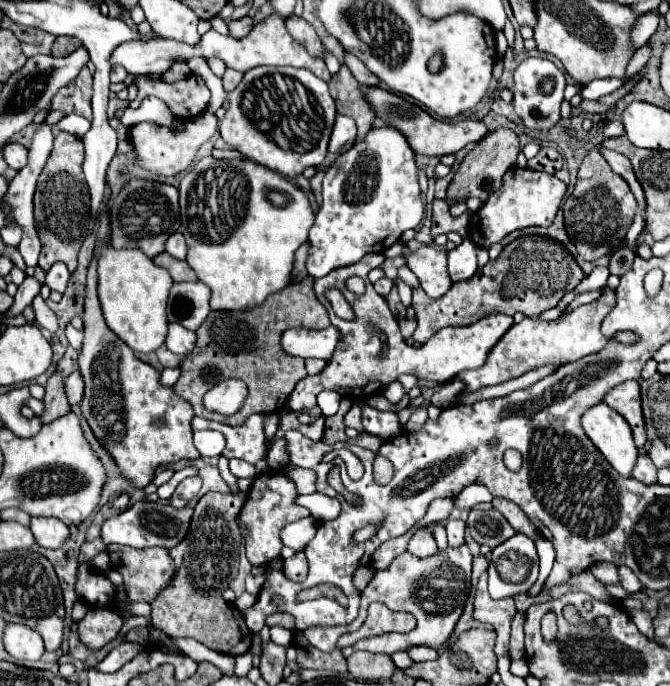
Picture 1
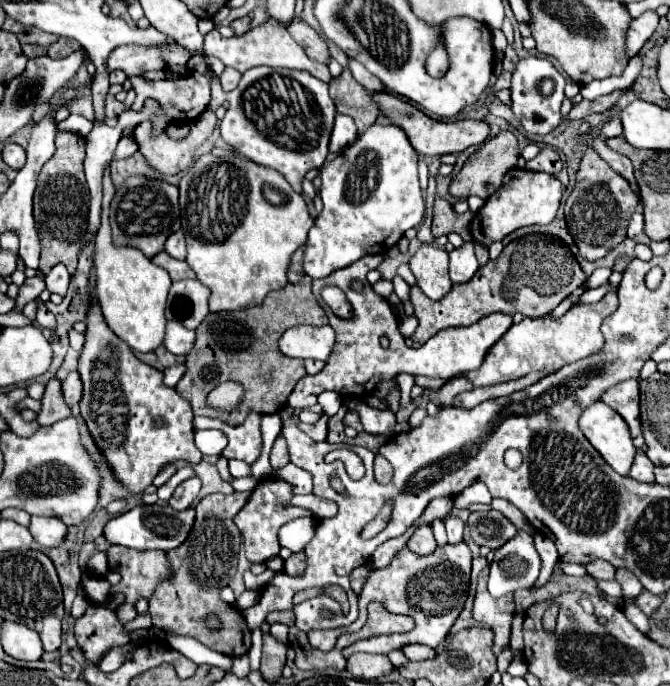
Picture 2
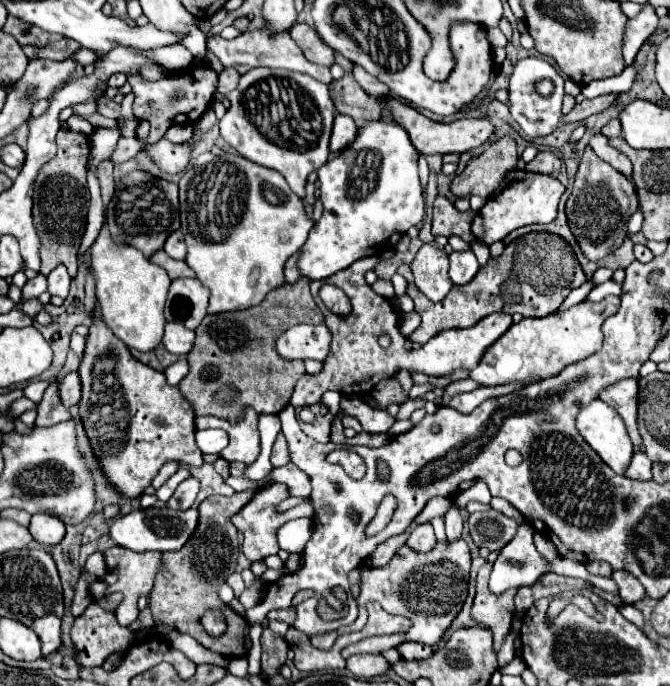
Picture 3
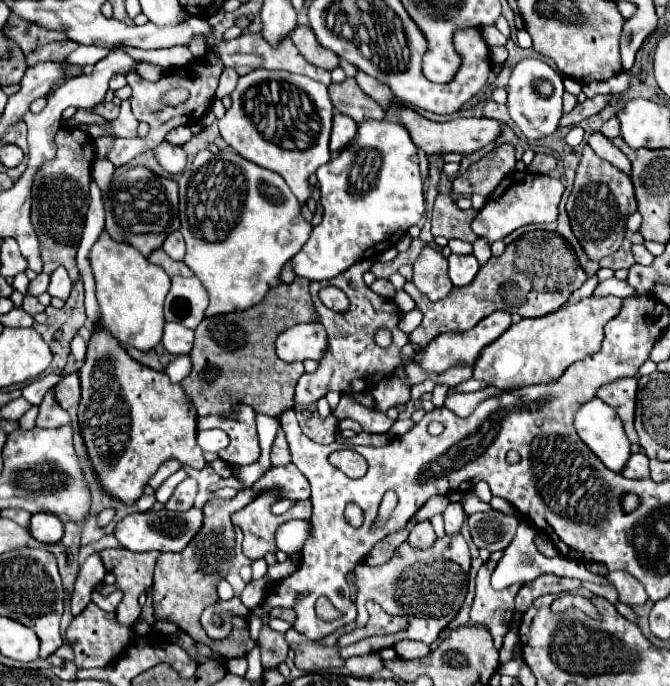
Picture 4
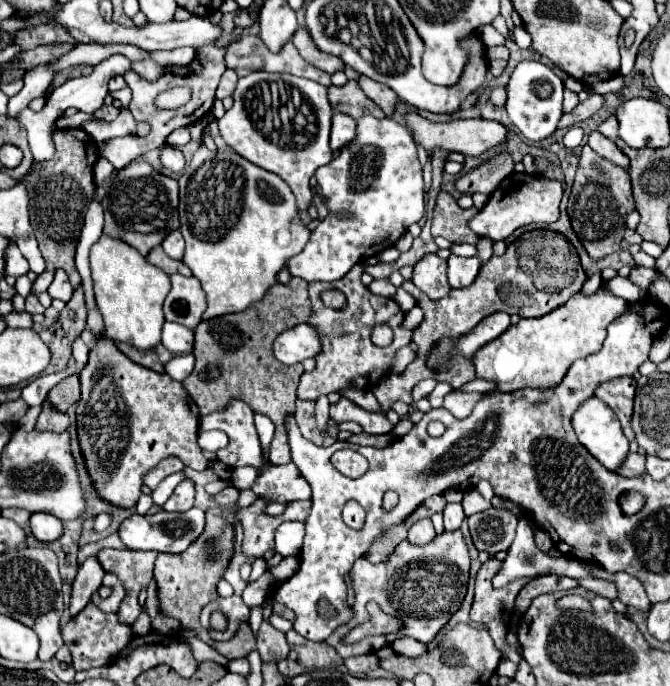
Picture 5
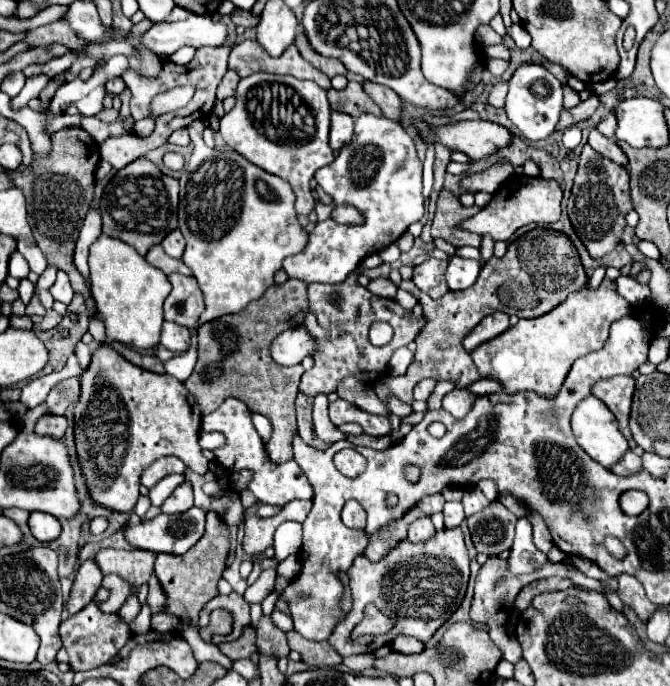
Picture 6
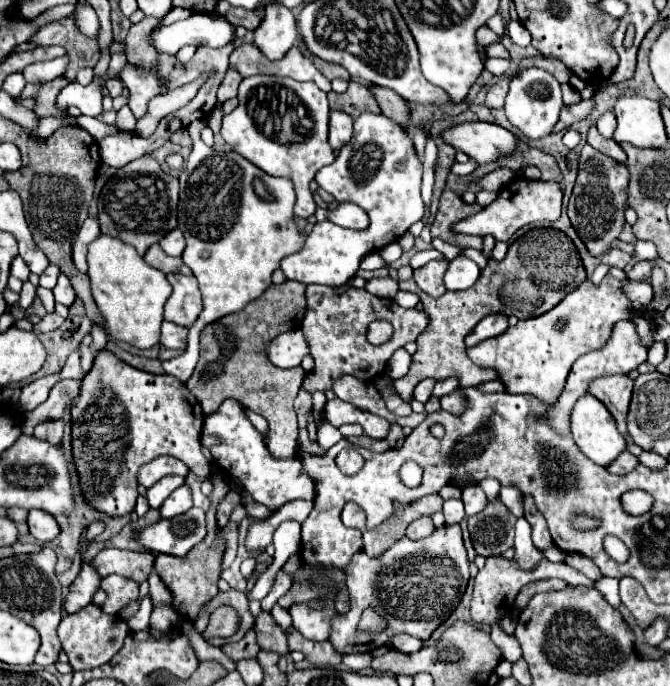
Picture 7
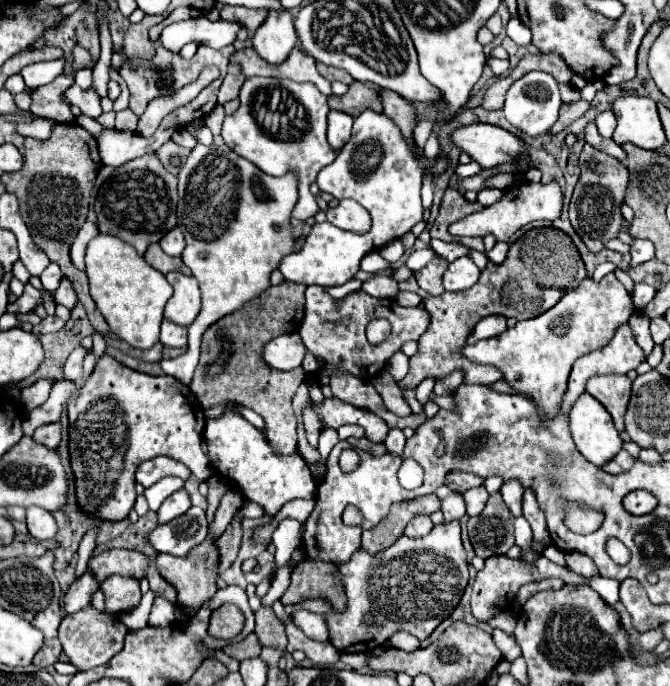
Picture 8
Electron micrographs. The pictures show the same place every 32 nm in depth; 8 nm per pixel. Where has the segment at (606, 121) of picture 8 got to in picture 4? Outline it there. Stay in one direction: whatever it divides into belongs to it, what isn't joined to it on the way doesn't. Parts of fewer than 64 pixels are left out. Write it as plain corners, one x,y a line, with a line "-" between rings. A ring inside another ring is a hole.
610,118
602,128
600,128
600,132
606,136
606,138
616,138
618,134
620,134
620,122
618,122
618,118

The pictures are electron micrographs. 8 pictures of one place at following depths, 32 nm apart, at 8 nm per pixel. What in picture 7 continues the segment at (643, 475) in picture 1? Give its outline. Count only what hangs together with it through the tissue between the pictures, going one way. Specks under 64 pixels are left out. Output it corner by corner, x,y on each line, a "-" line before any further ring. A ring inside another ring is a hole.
622,452
622,454
618,456
618,460
614,460
614,462
608,466
608,470
610,470
612,474
628,474
628,472
632,472
632,468
636,468
636,464
640,464
638,456
634,456
634,454
630,454
630,452

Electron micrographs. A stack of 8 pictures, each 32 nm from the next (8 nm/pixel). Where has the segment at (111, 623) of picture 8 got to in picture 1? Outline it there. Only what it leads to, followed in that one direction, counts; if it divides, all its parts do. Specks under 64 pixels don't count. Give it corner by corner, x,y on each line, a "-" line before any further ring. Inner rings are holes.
90,608
88,614
78,622
80,640
88,648
102,648
120,632
124,620
116,610

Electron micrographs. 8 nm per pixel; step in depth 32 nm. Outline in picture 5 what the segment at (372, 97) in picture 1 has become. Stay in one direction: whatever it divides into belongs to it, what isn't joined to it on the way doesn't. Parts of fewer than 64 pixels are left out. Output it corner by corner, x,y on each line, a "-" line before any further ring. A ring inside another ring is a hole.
408,112
404,118
406,118
408,130
412,132
414,142
424,146
428,152
434,152
434,150
440,148
440,150
446,150
446,152
460,152
464,156
478,156
486,148
496,146
496,144
504,142
504,138
506,138
506,128
500,122
484,120
484,118
474,118
474,120
458,118
458,120
450,120
450,122
444,122
444,124
430,122
416,112

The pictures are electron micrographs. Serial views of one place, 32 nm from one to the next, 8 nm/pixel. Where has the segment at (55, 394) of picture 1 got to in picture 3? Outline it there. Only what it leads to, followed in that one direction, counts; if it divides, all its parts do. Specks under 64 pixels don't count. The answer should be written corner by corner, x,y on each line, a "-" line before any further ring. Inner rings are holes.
52,382
46,392
44,392
44,398
38,406
38,418
36,418
36,424
38,426
54,426
58,422
64,422
70,418
70,412
68,408
64,408
62,400
60,400
60,394
58,394
58,382

